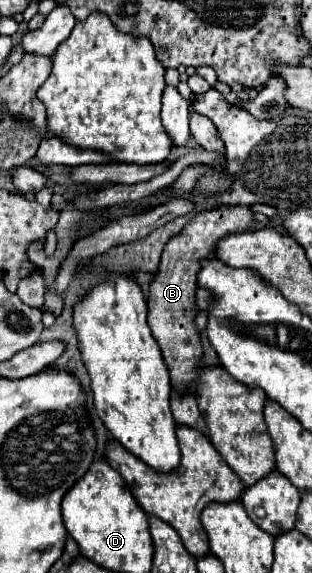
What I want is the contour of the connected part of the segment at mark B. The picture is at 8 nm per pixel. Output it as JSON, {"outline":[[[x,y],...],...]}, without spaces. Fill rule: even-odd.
{"outline":[[[217,206],[211,210],[201,210],[187,226],[173,236],[161,256],[159,270],[155,274],[155,280],[149,286],[149,298],[147,298],[147,322],[149,328],[161,346],[165,364],[169,366],[171,382],[173,386],[193,386],[197,380],[197,366],[201,356],[201,342],[199,332],[193,324],[195,318],[195,278],[201,270],[203,260],[209,260],[215,252],[215,246],[221,238],[235,232],[245,232],[253,226],[253,210],[247,206]]]}

